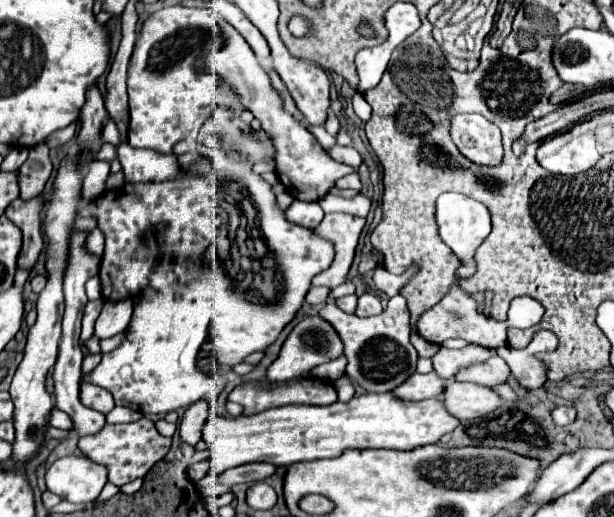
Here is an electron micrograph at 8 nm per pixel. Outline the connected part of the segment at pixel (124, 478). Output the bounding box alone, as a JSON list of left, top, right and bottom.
[77,418,171,486]

